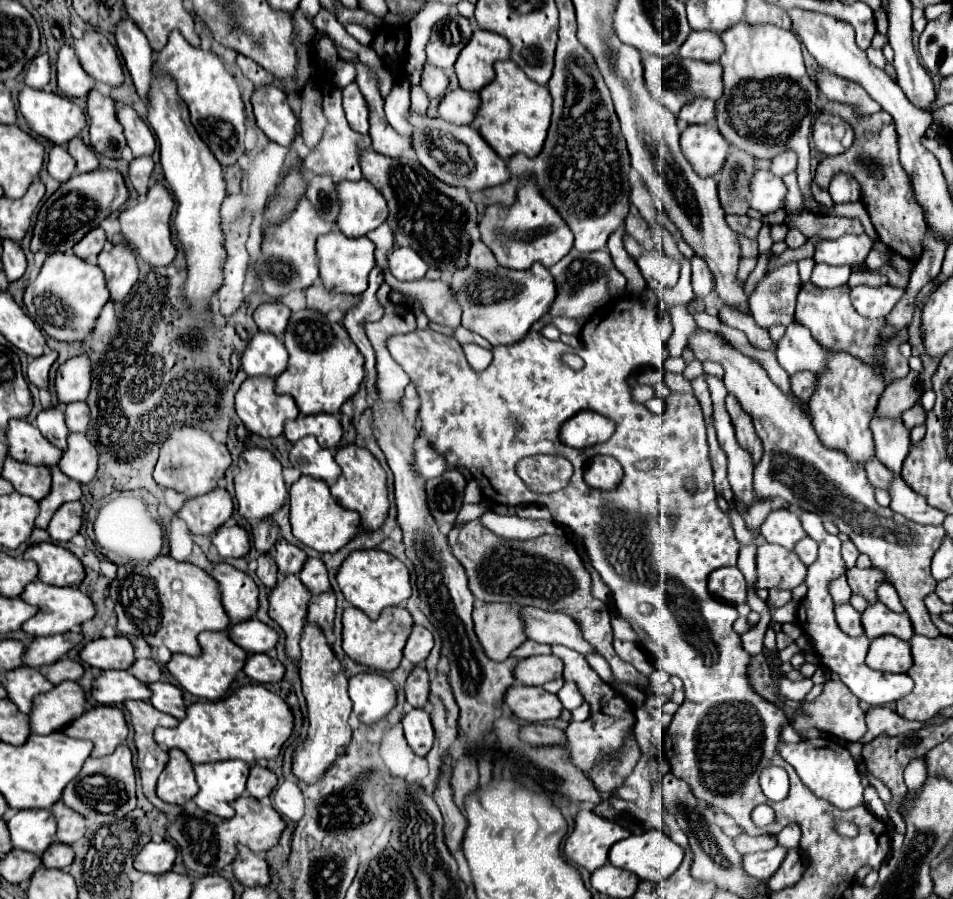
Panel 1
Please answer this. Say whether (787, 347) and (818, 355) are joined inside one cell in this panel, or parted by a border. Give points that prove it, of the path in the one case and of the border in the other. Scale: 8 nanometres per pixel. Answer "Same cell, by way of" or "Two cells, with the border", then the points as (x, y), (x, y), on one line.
Same cell, by way of (791, 352)

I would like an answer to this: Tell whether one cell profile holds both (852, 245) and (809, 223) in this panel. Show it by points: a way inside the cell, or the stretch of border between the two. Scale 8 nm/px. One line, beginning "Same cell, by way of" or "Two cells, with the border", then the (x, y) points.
Two cells, with the border (818, 240), (836, 240), (836, 238), (840, 238), (840, 236), (859, 236), (865, 234)

